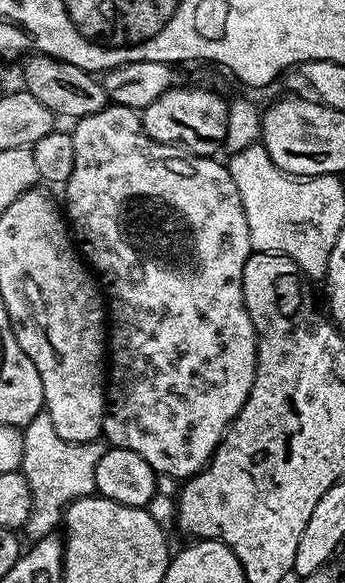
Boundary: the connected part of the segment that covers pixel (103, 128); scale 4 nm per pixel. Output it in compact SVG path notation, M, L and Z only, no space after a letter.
M109 105L102 108L98 113L90 113L90 117L82 117L81 119L75 120L73 127L76 128L71 128L70 134L74 141L74 173L70 173L68 182L63 184L62 191L64 191L64 199L62 195L62 203L66 208L66 219L70 224L71 234L79 240L78 250L86 260L87 266L91 268L93 272L99 273L99 271L101 271L98 279L108 298L106 315L110 320L110 330L106 335L106 347L110 352L110 382L106 387L103 438L113 447L130 449L134 453L138 453L138 457L142 457L142 461L146 461L146 465L153 467L157 474L168 474L170 477L174 477L179 481L187 481L207 467L209 461L212 459L213 453L216 451L216 446L223 441L224 434L227 433L232 420L235 419L238 412L244 408L244 403L248 400L248 394L252 388L254 373L256 372L256 330L252 324L250 313L244 304L244 266L248 258L253 254L253 249L252 242L250 241L250 229L246 225L246 213L242 209L242 197L238 193L238 185L234 185L234 177L230 177L227 166L225 166L223 162L219 163L219 158L209 157L207 155L193 155L191 153L185 153L185 155L183 155L182 152L176 151L180 149L177 149L173 144L154 141L144 132L140 115L135 111L131 111L129 107Z

